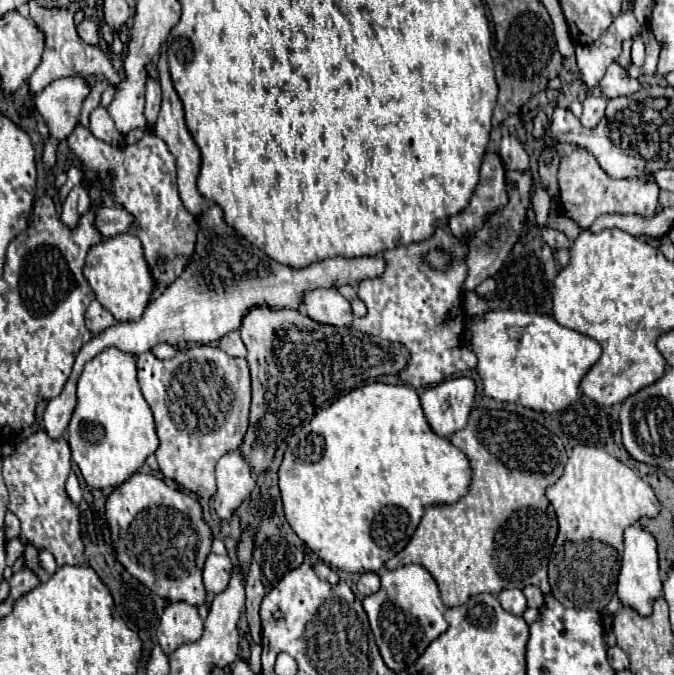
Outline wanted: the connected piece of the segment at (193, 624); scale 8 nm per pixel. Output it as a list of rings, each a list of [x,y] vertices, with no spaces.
[[[187,602],[169,604],[157,628],[157,640],[165,654],[175,652],[181,644],[197,642],[203,634],[203,620],[195,606]]]

